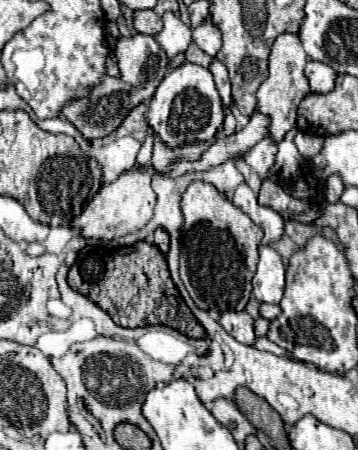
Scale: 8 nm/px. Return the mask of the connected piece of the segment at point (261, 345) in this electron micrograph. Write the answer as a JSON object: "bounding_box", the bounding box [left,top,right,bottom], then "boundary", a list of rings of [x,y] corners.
{"bounding_box":[253,337,289,357],"boundary":[[[259,337],[257,341],[255,341],[255,345],[253,345],[255,349],[259,349],[259,351],[269,351],[269,353],[275,353],[275,355],[279,355],[279,357],[287,357],[289,353],[287,351],[283,351],[281,347],[277,347],[275,343],[271,343],[267,337]]]}

